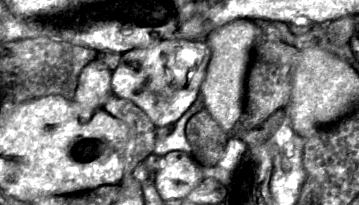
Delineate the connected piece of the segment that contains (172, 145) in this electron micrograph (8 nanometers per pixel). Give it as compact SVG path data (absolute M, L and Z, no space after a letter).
M201 94L197 97L190 108L179 118L173 125L172 133L164 139L155 140L155 148L153 153L163 157L171 151L182 151L191 155L191 147L187 141L185 127L187 121L204 108L204 102Z

